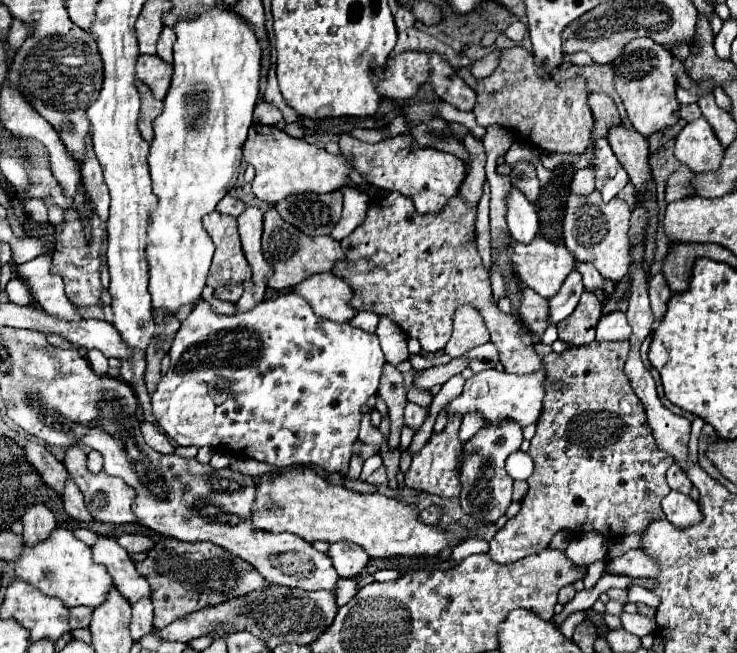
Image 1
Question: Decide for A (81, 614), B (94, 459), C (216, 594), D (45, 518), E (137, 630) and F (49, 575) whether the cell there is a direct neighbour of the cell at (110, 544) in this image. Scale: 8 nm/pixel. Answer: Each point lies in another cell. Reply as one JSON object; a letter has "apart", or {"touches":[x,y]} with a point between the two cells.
{"A":"apart","B":"apart","C":{"touches":[144,578]},"D":"apart","E":{"touches":[140,599]},"F":{"touches":[101,565]}}

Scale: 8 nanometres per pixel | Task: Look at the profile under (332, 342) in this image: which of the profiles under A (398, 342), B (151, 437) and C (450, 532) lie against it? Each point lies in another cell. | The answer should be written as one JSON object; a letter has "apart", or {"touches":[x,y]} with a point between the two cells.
{"A":{"touches":[381,346]},"B":{"touches":[167,436]},"C":{"touches":[295,468]}}

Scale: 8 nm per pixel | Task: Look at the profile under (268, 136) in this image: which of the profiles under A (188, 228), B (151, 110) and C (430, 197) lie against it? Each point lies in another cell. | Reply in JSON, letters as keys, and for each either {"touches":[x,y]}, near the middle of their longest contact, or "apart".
{"A":{"touches":[245,140]},"B":"apart","C":{"touches":[348,158]}}

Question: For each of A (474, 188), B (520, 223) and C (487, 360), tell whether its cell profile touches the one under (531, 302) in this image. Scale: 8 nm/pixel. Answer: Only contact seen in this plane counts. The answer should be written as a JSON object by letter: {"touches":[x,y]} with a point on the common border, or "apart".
{"A":"apart","B":"apart","C":"apart"}

